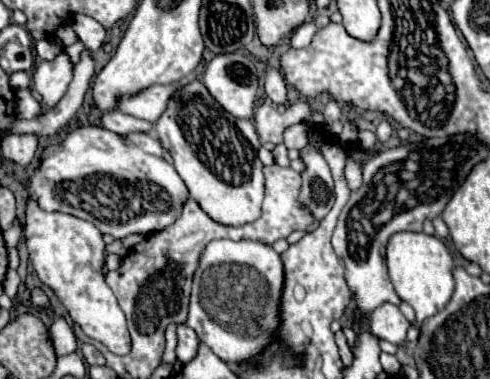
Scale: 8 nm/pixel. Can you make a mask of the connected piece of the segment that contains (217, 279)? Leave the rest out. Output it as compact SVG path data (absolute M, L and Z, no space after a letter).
M214 240L204 248L194 272L186 324L224 362L252 360L260 348L270 344L280 324L276 306L280 304L282 284L282 260L272 246L254 240L250 244L244 240Z

